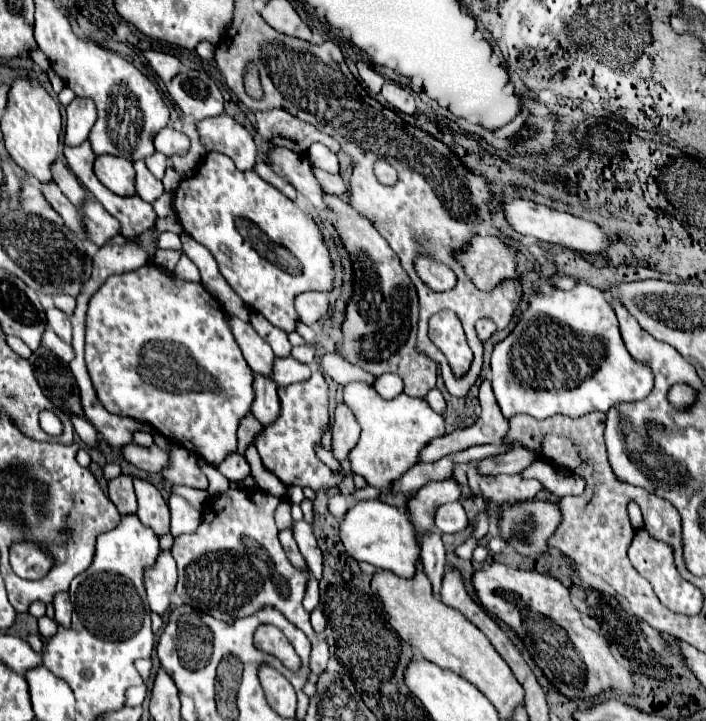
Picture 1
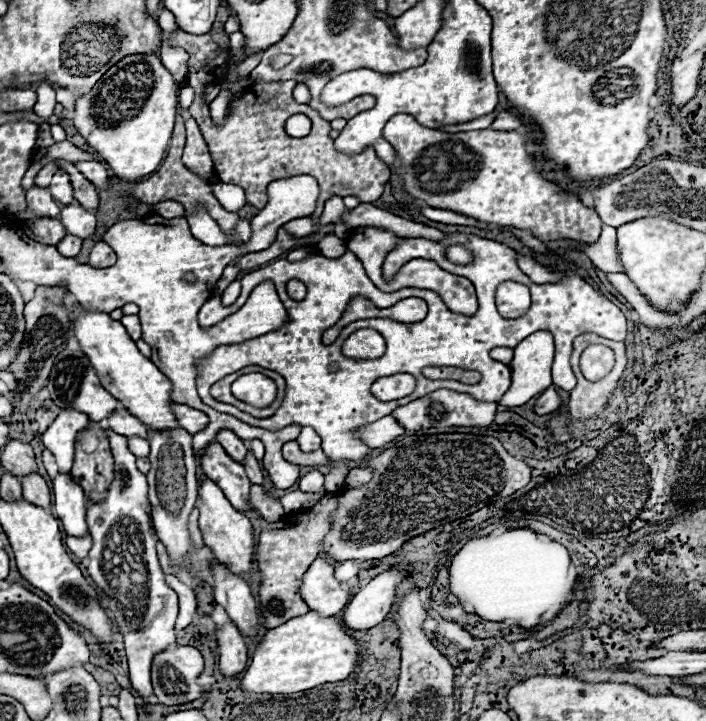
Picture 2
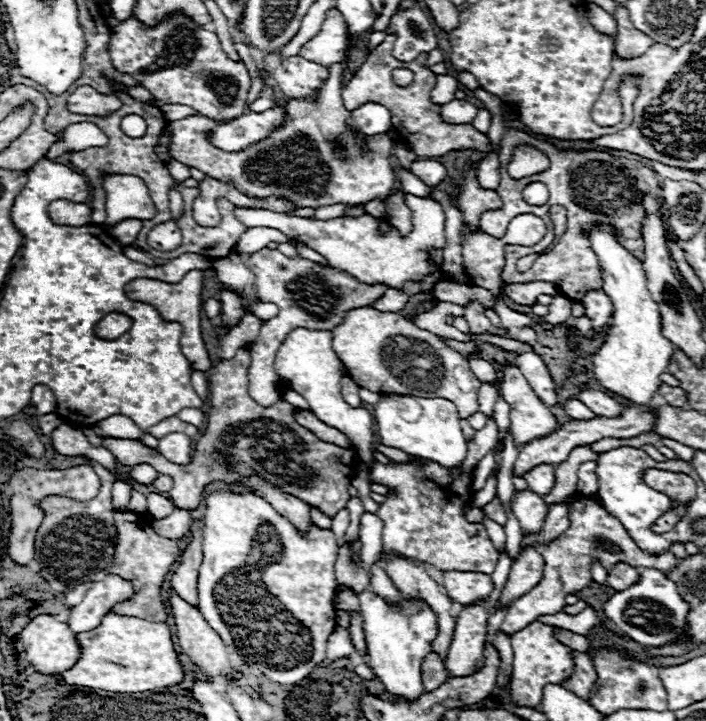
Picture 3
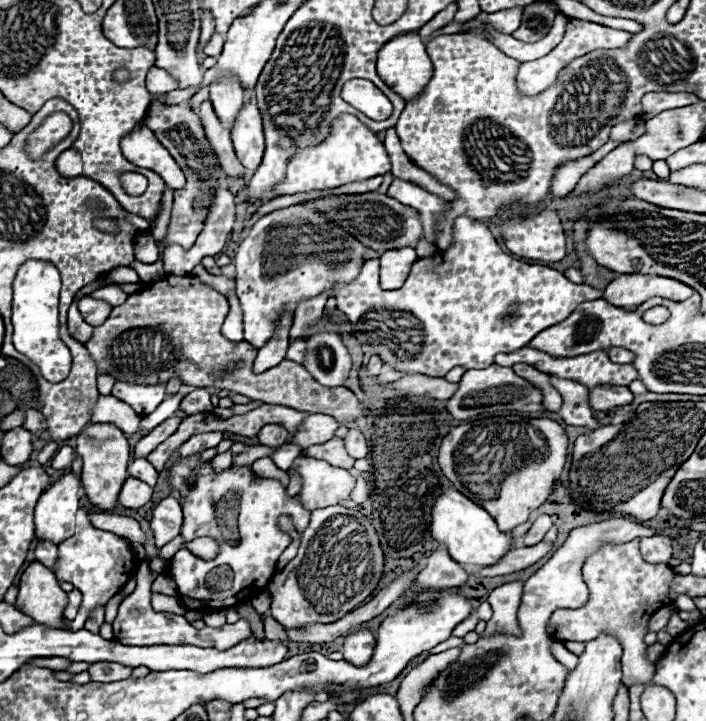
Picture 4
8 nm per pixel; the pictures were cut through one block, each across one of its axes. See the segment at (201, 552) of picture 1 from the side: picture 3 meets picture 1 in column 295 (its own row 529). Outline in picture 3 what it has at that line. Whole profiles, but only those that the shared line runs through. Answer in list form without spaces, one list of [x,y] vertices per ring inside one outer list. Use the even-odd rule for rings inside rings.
[[[576,494],[568,502],[568,506],[570,506],[568,510],[570,528],[562,532],[556,540],[552,540],[542,552],[542,558],[544,558],[542,580],[528,594],[524,594],[522,598],[516,598],[508,608],[508,614],[500,628],[510,636],[518,632],[518,628],[526,628],[526,624],[532,624],[536,616],[560,612],[566,606],[566,600],[564,600],[566,594],[578,592],[592,582],[594,562],[600,562],[606,568],[606,572],[614,568],[614,564],[618,562],[630,564],[634,568],[656,568],[664,574],[670,574],[678,566],[678,560],[674,558],[672,552],[666,552],[662,556],[648,556],[646,552],[642,552],[634,544],[634,540],[628,536],[628,532],[622,528],[622,524],[616,518],[608,516],[608,512],[600,506],[600,502],[594,496]]]

